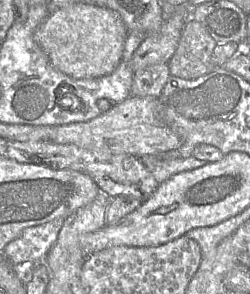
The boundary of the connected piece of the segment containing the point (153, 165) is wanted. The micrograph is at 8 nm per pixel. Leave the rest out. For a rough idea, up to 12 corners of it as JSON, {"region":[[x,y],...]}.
{"region":[[193,156],[162,159],[139,159],[162,183],[179,173],[207,164]]}

